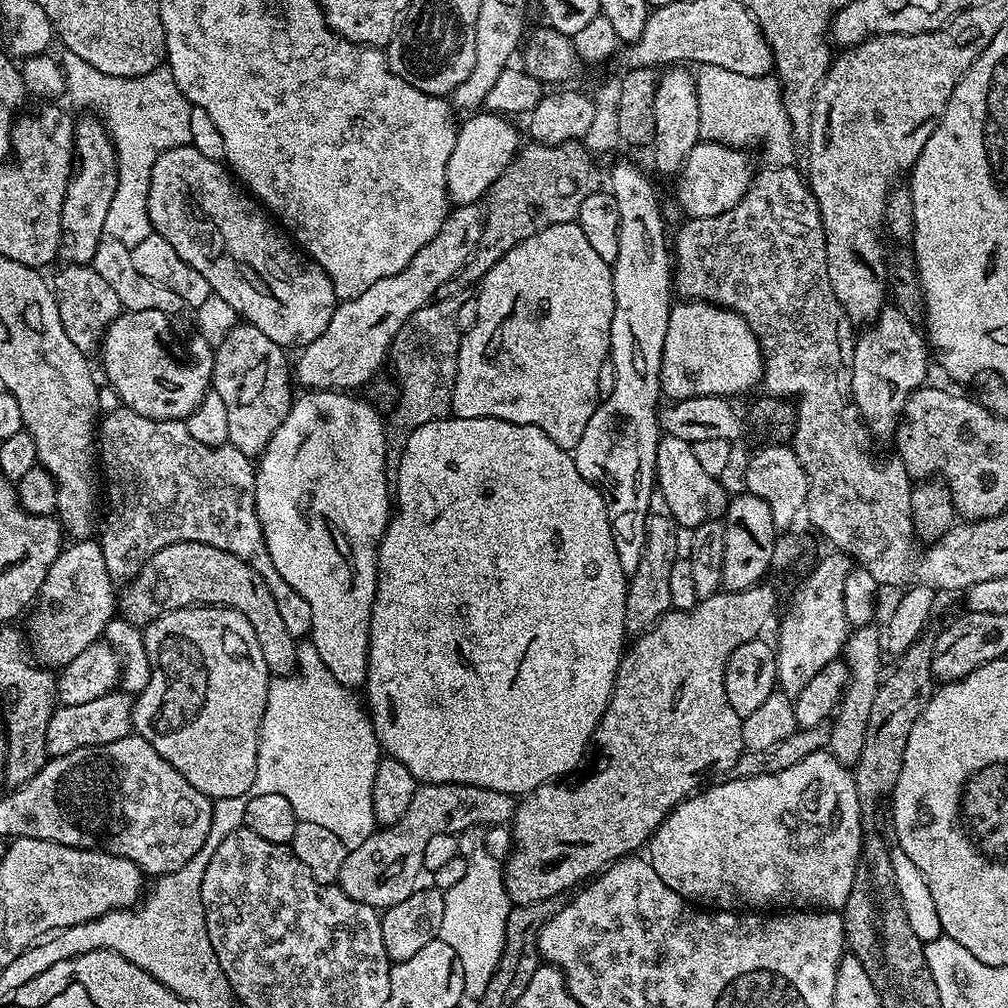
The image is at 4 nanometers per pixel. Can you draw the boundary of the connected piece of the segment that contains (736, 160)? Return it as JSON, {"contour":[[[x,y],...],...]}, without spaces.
{"contour":[[[701,142],[684,159],[676,180],[676,200],[688,218],[714,218],[726,214],[730,206],[738,206],[742,194],[752,185],[754,167],[748,161],[747,151],[728,144]]]}

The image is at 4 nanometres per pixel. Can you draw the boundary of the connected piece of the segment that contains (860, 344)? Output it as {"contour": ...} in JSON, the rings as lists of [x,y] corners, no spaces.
{"contour":[[[886,306],[876,319],[856,336],[852,359],[852,399],[873,437],[895,437],[908,396],[925,383],[930,364],[930,348],[921,329],[895,306]]]}

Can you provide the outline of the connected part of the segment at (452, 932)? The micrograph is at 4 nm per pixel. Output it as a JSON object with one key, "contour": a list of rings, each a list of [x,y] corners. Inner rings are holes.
{"contour":[[[476,846],[472,853],[467,853],[466,859],[468,862],[466,875],[456,885],[450,886],[444,892],[444,909],[442,910],[439,939],[444,940],[446,946],[454,946],[454,954],[458,954],[462,962],[465,997],[478,998],[486,990],[486,986],[490,986],[490,978],[494,978],[494,970],[502,958],[510,901],[504,885],[504,869],[501,861],[495,860],[482,846]]]}

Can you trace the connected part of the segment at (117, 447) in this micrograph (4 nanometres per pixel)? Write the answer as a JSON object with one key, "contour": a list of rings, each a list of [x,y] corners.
{"contour":[[[121,406],[99,421],[98,464],[106,485],[106,511],[98,532],[98,543],[113,582],[136,579],[142,565],[155,552],[174,542],[189,540],[202,542],[206,546],[218,546],[218,550],[226,550],[242,558],[254,566],[258,574],[262,574],[266,586],[270,586],[270,594],[274,594],[274,602],[278,602],[278,614],[282,614],[282,622],[286,622],[286,630],[290,630],[292,636],[304,638],[311,633],[312,615],[306,598],[302,598],[302,594],[298,594],[298,590],[294,590],[294,586],[290,586],[282,574],[274,570],[274,562],[270,562],[270,554],[266,550],[256,513],[256,464],[253,457],[242,454],[242,450],[229,443],[217,448],[202,446],[202,442],[191,436],[184,420],[146,418]]]}

